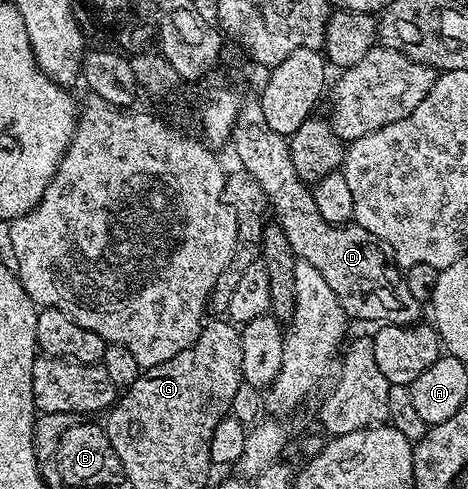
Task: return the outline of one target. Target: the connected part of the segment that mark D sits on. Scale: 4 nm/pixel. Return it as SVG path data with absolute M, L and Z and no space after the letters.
M259 102L239 104L230 147L236 150L236 159L240 162L237 164L261 187L271 214L280 224L282 233L286 233L286 241L290 241L290 249L294 249L296 258L314 265L314 269L322 273L326 285L334 289L334 297L338 297L338 305L342 305L349 320L365 319L375 325L393 323L406 327L421 318L421 300L410 293L401 272L390 265L385 248L377 239L366 229L331 223L318 213L312 187L300 179L291 160L289 140L270 129Z

